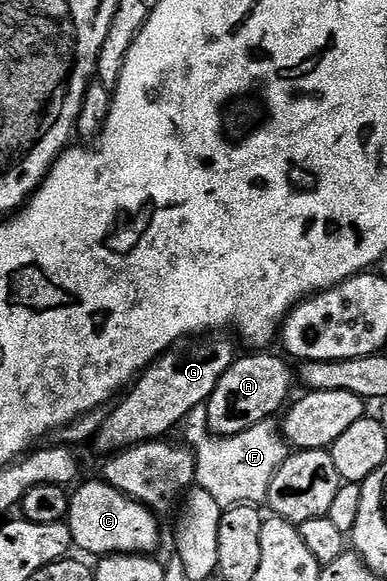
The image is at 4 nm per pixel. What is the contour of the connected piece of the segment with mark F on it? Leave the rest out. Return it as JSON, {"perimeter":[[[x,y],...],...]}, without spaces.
{"perimeter":[[[201,405],[185,416],[182,429],[187,430],[185,442],[195,454],[196,487],[209,492],[222,508],[266,503],[269,484],[273,484],[277,468],[281,468],[289,453],[278,421],[253,424],[253,428],[237,432],[237,436],[217,436],[207,429],[207,407]]]}

